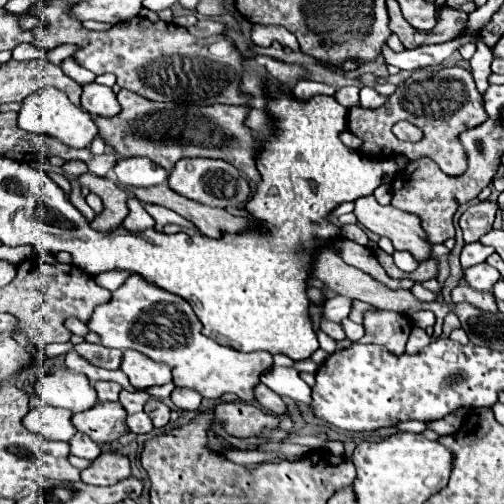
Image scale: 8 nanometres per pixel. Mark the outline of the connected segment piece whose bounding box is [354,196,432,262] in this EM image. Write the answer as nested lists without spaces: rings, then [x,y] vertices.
[[[374,196],[358,198],[354,214],[358,222],[378,236],[392,240],[394,250],[410,252],[418,262],[432,258],[432,244],[420,226],[420,218],[394,206],[380,206]]]

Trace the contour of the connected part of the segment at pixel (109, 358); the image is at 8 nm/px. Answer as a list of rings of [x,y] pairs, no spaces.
[[[80,342],[78,346],[74,346],[74,350],[88,360],[94,366],[100,368],[108,368],[108,370],[118,370],[120,362],[122,362],[122,350],[112,350],[100,344],[88,344],[88,342]]]

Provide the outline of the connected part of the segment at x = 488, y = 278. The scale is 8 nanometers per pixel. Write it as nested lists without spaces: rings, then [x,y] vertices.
[[[486,262],[476,264],[472,268],[466,268],[464,274],[466,274],[466,282],[474,290],[480,290],[480,292],[490,292],[492,286],[500,280],[500,272],[496,268],[492,268],[490,264],[486,264]]]

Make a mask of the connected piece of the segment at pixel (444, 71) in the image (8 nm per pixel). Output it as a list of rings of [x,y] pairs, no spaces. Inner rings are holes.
[[[460,66],[440,68],[436,72],[416,70],[416,72],[412,72],[412,76],[402,86],[396,88],[396,92],[388,98],[388,102],[384,106],[374,108],[374,110],[364,110],[364,108],[350,108],[348,110],[348,130],[364,140],[364,144],[362,144],[359,151],[364,152],[365,156],[382,159],[404,154],[408,160],[418,160],[422,156],[428,156],[448,176],[460,176],[466,170],[466,152],[462,150],[462,144],[458,142],[458,134],[462,134],[462,130],[470,130],[474,126],[480,126],[482,122],[486,122],[486,110],[484,110],[482,94],[476,90],[472,74],[466,68],[460,68]],[[398,120],[408,120],[414,126],[418,126],[424,132],[424,138],[420,142],[402,142],[402,140],[398,140],[392,133],[392,127]]]

